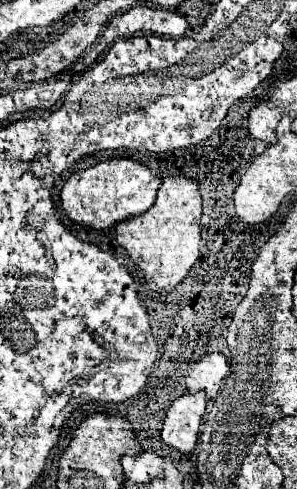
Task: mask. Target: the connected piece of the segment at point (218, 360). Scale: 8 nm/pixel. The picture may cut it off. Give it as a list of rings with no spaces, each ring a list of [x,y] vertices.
[[[212,352],[196,360],[186,376],[186,392],[206,390],[208,402],[220,392],[224,392],[224,380],[232,376],[232,364],[228,364],[228,356],[220,352]]]

